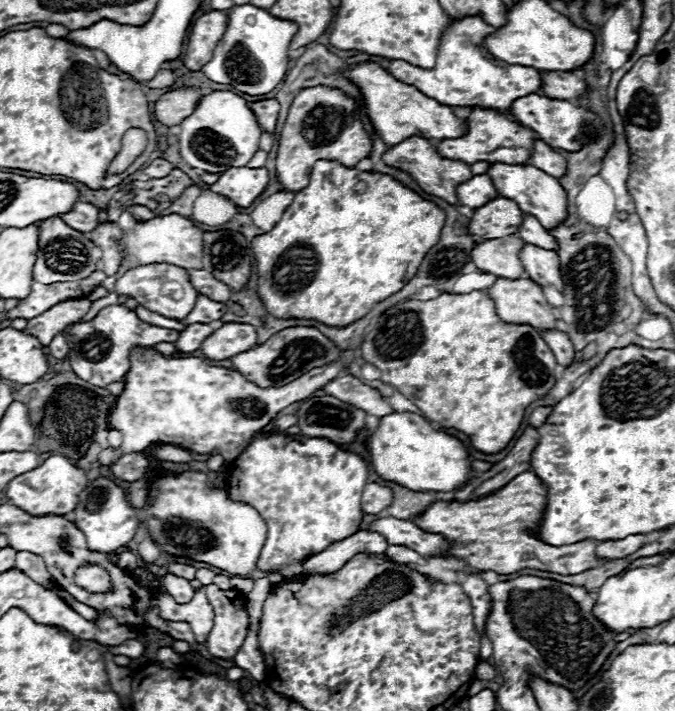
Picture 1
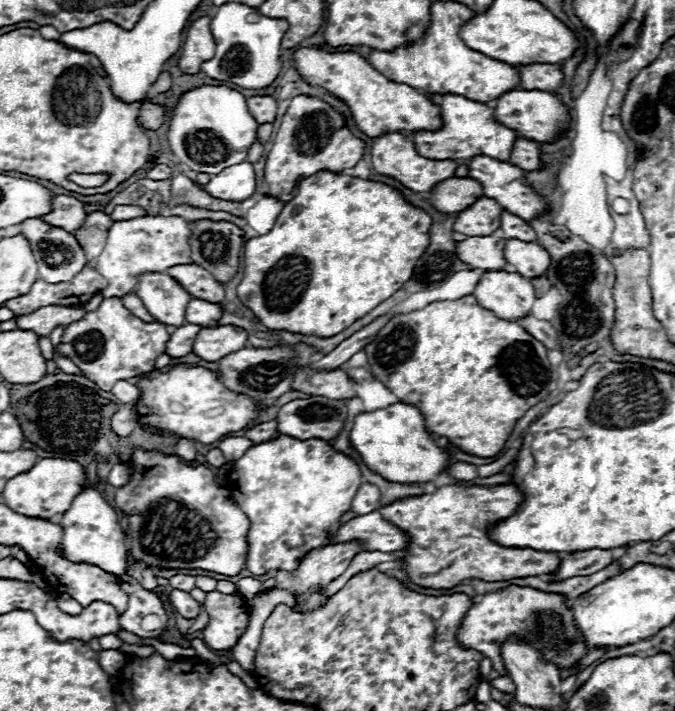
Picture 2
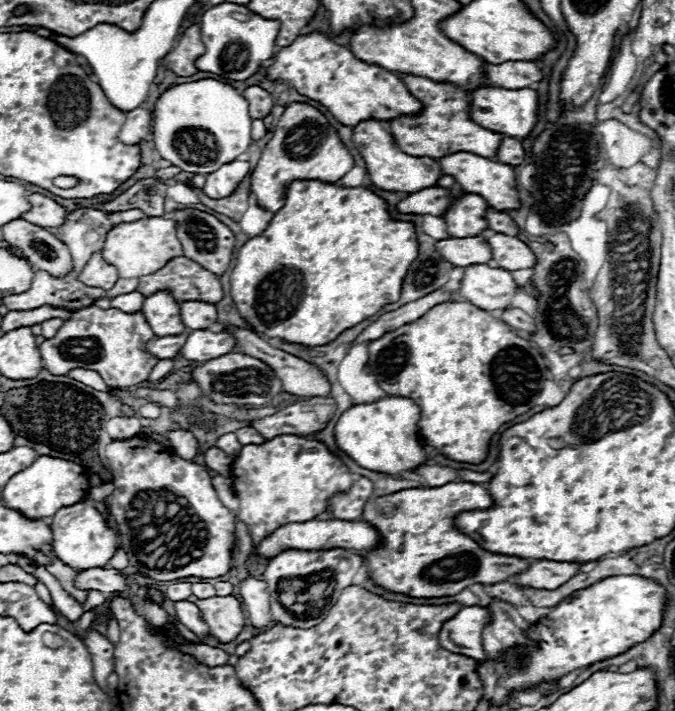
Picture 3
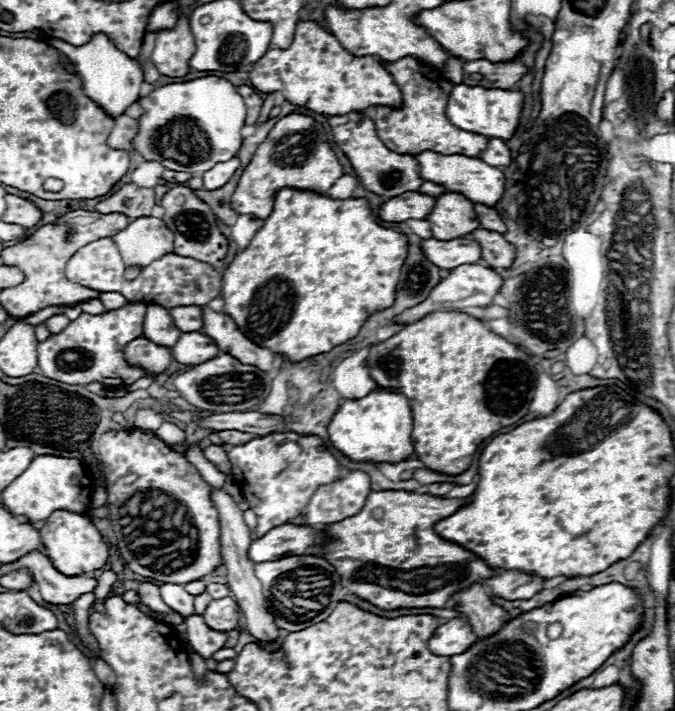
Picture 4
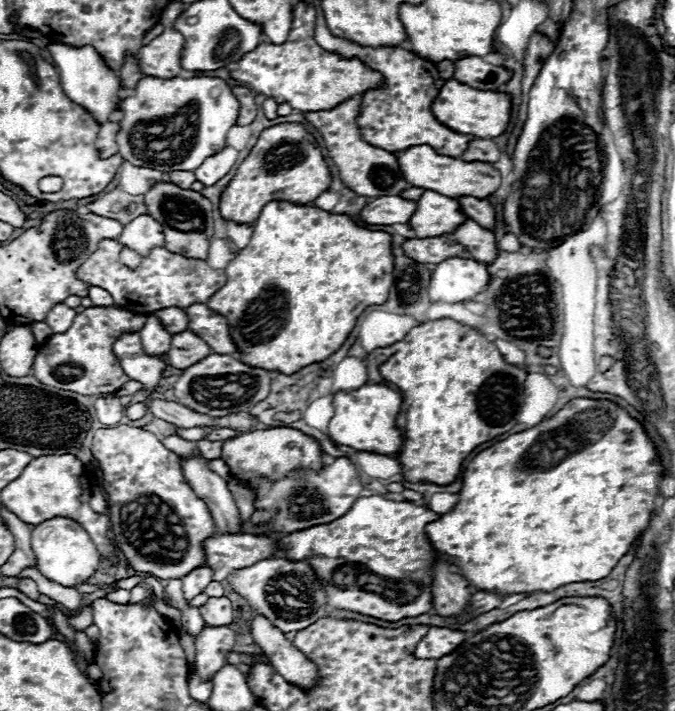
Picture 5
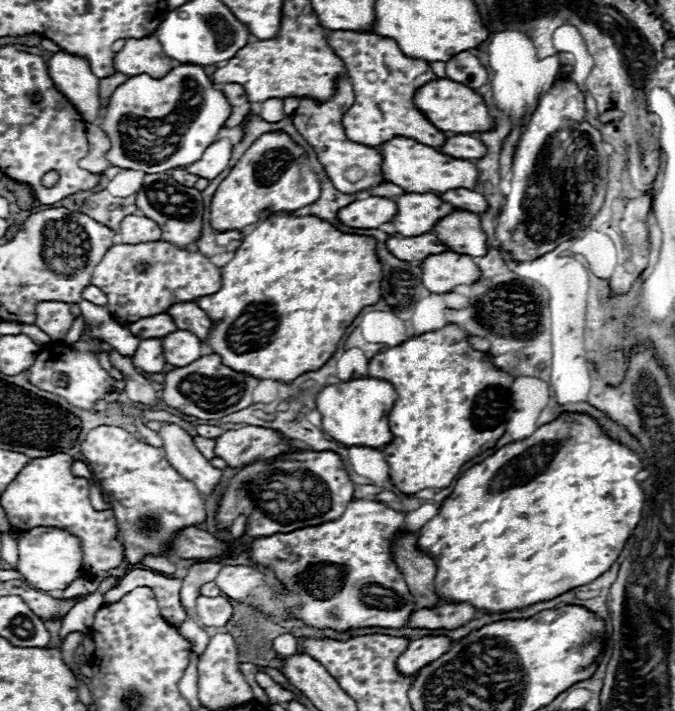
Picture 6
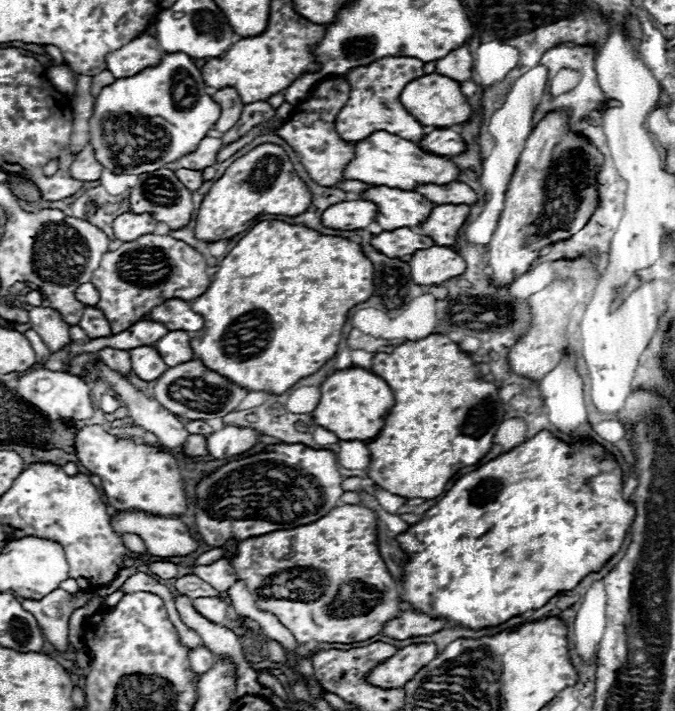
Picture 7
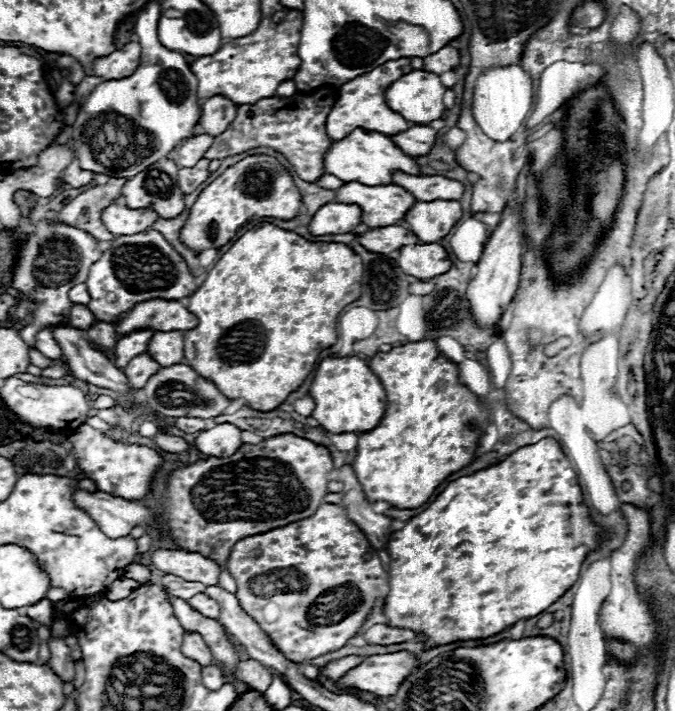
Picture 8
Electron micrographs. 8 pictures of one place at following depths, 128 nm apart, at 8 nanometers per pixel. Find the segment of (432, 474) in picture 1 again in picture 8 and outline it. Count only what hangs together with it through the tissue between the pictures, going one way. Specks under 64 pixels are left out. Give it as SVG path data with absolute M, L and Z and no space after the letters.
M358 356L324 358L312 380L310 394L316 404L312 418L318 420L318 424L324 430L334 432L334 434L344 434L344 432L362 434L376 428L388 404L382 382L378 380L378 376L372 374L368 364Z

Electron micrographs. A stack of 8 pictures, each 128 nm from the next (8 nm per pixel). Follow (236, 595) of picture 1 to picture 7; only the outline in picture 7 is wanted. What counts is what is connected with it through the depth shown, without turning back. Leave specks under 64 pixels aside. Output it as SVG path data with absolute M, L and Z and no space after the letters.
M196 598L192 600L192 604L204 618L208 618L214 624L222 624L222 620L226 620L228 602L222 598Z

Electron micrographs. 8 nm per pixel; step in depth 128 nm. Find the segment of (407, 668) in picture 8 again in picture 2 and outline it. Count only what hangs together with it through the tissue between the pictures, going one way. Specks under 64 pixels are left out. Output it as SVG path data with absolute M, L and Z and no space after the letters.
M508 586L504 590L484 594L482 602L474 604L458 632L458 642L464 648L474 648L492 660L492 666L498 674L506 676L500 648L510 636L520 636L524 642L530 642L542 656L562 668L572 668L580 658L584 658L590 650L586 648L582 632L576 628L572 608L566 606L566 598L562 594L542 592L530 586Z

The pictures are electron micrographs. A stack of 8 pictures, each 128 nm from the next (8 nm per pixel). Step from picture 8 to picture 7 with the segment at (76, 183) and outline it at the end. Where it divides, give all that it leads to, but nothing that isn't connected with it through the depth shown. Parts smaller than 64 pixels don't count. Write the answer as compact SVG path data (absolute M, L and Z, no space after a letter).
M84 146L84 150L76 156L76 160L72 162L70 166L70 172L74 178L78 180L84 180L84 182L92 182L92 180L98 180L100 174L102 174L102 166L100 162L96 162L96 156L94 156L94 148L90 146Z

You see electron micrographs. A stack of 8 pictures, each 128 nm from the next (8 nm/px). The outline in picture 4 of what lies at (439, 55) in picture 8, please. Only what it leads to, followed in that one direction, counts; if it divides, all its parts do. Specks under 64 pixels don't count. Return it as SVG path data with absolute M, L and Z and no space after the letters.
M470 60L464 62L464 84L484 88L514 88L528 74L528 66L522 62L490 62Z

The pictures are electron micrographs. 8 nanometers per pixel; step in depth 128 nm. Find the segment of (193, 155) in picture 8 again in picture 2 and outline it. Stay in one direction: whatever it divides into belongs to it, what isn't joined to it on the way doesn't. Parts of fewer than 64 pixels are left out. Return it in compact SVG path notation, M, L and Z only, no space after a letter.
M240 162L224 168L220 174L212 176L208 184L202 186L210 196L242 202L256 192L256 172L250 162Z

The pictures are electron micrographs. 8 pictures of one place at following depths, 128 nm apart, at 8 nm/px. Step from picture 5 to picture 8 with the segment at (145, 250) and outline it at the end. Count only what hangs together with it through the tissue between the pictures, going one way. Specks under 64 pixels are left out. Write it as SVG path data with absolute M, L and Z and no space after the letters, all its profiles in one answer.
M112 204L102 212L102 222L114 236L132 236L144 232L158 220L152 210L130 210L122 204Z

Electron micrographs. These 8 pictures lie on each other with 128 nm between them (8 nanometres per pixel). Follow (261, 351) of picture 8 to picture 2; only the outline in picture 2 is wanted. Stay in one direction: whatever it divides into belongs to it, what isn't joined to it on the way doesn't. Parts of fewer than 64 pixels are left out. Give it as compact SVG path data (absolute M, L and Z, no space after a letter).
M320 170L300 180L298 194L284 206L274 228L244 246L244 280L238 298L270 330L334 336L388 300L408 278L430 242L432 216L412 206L396 188L342 172Z

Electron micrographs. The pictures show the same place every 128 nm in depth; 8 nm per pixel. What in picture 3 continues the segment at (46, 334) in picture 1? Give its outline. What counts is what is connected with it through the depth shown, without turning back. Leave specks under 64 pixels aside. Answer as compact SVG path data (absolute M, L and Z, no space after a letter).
M40 306L36 310L10 310L2 320L2 332L14 330L16 326L42 324L44 320L50 320L50 318L68 320L70 316L72 316L70 310L60 310L60 308L54 308L54 306Z

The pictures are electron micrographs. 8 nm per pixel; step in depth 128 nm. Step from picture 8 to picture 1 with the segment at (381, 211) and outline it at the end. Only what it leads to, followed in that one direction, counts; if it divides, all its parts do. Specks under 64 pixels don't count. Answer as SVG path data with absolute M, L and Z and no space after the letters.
M496 198L474 210L468 232L484 240L510 236L520 228L524 216L526 214L520 210L520 206L516 206L516 202L508 202L508 198Z

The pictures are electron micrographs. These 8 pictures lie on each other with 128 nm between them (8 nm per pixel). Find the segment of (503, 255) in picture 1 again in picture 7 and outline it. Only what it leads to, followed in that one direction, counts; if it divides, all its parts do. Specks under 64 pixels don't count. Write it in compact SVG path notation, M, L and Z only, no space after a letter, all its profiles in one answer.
M398 228L392 232L382 232L372 238L372 246L386 254L388 258L402 258L412 256L416 250L426 250L434 246L434 240L422 234L412 232L410 228Z

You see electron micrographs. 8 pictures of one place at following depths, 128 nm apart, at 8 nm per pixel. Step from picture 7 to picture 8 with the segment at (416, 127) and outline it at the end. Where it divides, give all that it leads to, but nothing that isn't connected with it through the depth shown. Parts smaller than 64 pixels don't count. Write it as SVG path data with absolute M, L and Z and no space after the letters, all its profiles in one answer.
M400 58L400 60L390 60L378 68L374 68L368 74L360 74L352 80L348 80L344 86L338 88L338 102L332 108L332 114L326 120L326 132L332 140L342 140L346 138L352 130L364 128L364 130L374 130L382 134L398 134L400 130L408 130L410 122L404 120L400 114L388 108L386 104L386 90L392 82L402 78L404 74L412 72L414 68L410 66L410 58Z

